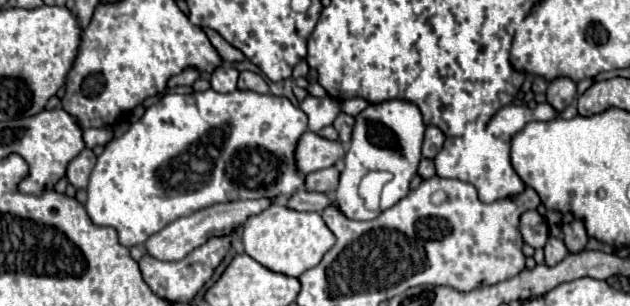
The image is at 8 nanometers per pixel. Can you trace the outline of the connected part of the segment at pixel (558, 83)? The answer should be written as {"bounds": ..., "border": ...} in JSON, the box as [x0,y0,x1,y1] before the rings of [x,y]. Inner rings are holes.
{"bounds":[546,78,576,112],"border":[[[556,78],[548,84],[546,98],[556,112],[562,112],[576,98],[576,84],[570,78]]]}

